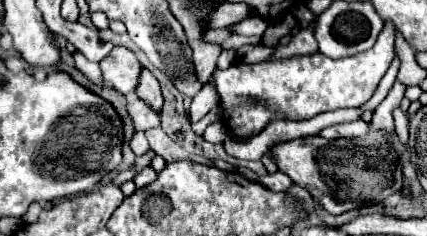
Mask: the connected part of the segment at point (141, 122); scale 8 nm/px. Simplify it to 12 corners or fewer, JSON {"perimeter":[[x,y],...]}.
{"perimeter":[[136,95],[128,99],[126,109],[134,131],[160,125],[154,115]]}

